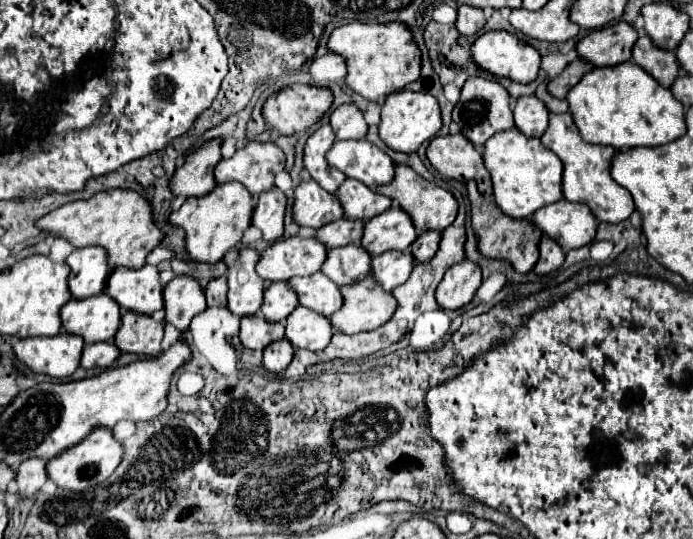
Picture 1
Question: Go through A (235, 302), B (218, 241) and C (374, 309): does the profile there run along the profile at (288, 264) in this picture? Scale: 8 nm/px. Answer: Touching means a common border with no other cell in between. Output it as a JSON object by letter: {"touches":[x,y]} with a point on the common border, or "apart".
{"A":{"touches":[257,272]},"B":"apart","C":"apart"}

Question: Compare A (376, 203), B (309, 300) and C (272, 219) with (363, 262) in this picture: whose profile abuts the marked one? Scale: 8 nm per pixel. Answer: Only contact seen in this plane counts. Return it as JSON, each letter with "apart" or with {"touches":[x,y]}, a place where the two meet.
{"A":"apart","B":{"touches":[330,278]},"C":"apart"}

